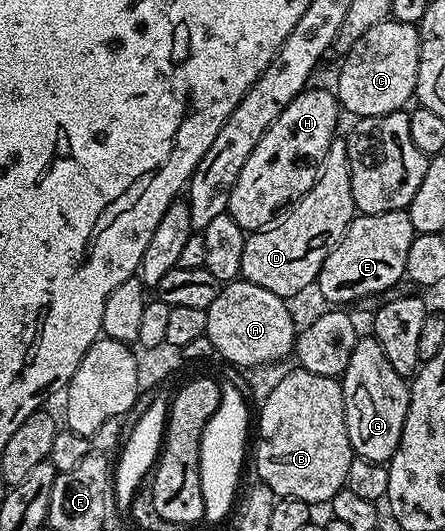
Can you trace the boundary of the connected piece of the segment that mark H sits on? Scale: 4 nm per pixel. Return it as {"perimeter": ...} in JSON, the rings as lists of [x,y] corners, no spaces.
{"perimeter":[[[307,89],[295,97],[291,103],[272,121],[272,125],[260,137],[256,149],[244,161],[244,169],[240,169],[240,177],[230,194],[230,205],[228,214],[240,225],[242,230],[247,233],[264,231],[268,227],[281,221],[287,212],[287,208],[298,202],[303,195],[312,189],[312,185],[318,179],[318,172],[321,168],[324,157],[332,145],[332,141],[339,134],[338,115],[340,116],[340,104],[337,94],[330,91],[313,91]]]}

